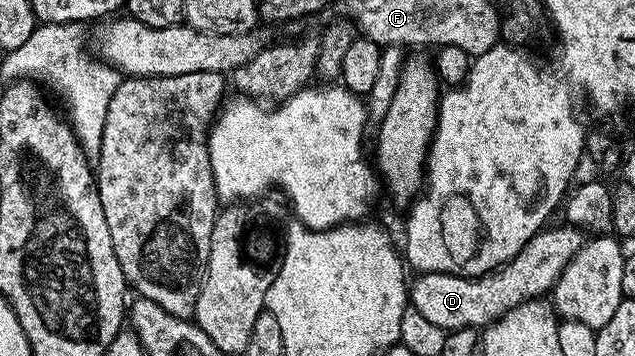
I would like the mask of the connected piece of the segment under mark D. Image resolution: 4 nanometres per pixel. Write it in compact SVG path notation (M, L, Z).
M561 223L558 229L546 227L501 268L478 278L456 277L450 273L422 273L414 276L414 281L412 278L407 297L412 308L418 309L427 320L435 323L435 327L443 327L447 331L480 330L499 320L507 311L519 307L519 303L544 298L582 244L583 233L578 226Z

